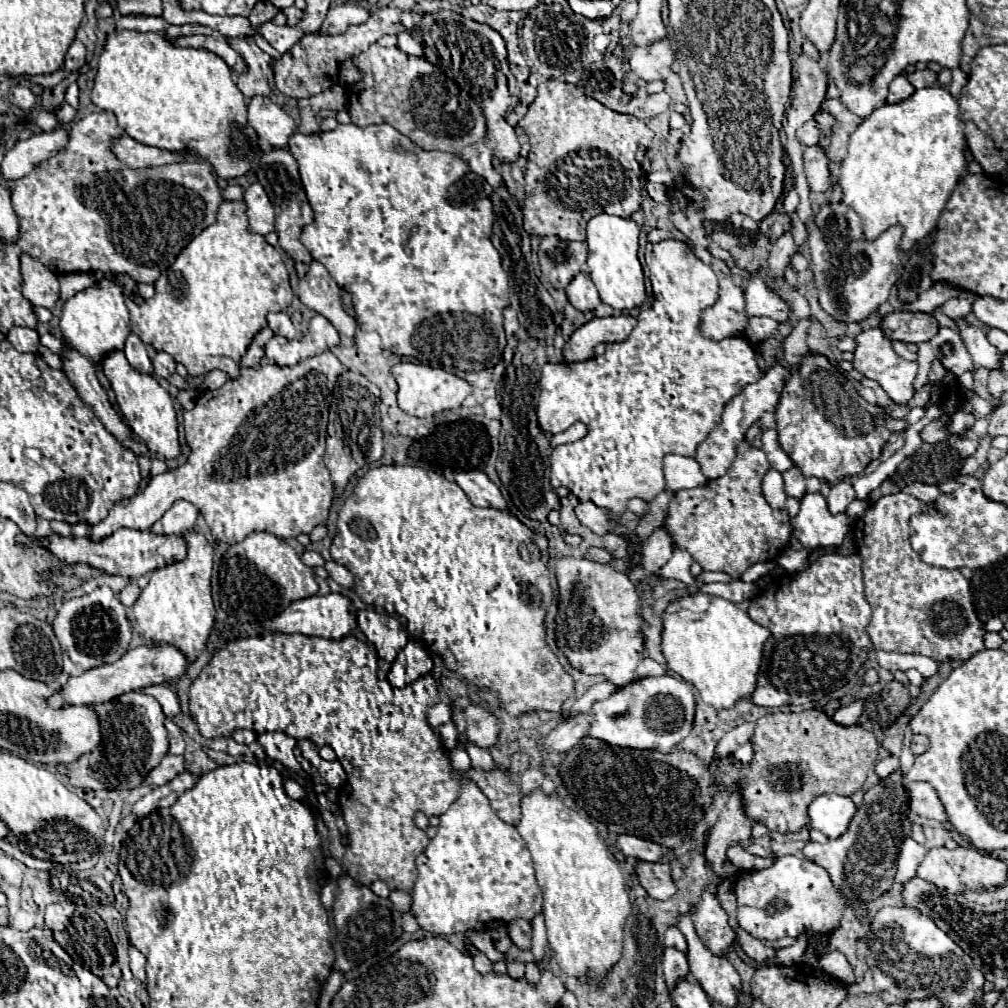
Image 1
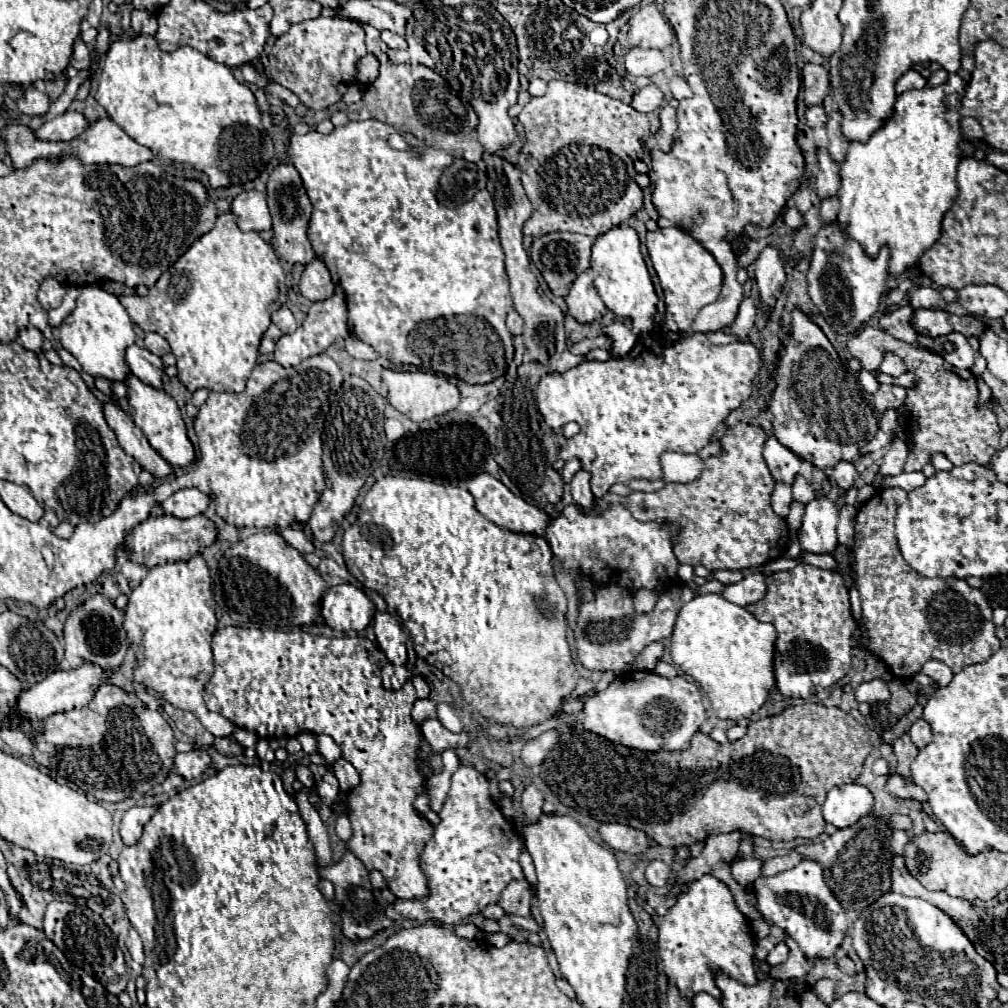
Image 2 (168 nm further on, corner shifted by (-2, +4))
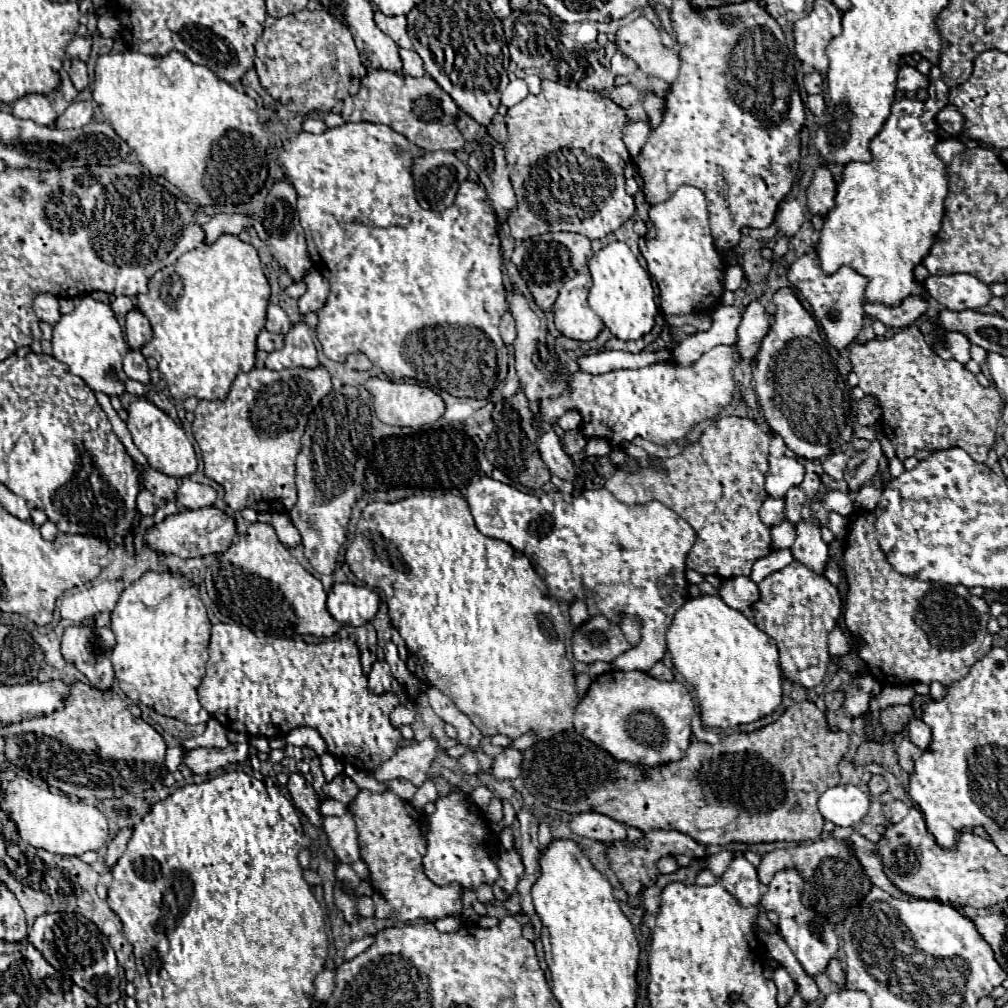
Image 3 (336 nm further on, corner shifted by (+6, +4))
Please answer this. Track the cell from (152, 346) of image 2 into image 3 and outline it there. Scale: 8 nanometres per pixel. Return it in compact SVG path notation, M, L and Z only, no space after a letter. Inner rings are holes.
M131 309L127 313L125 321L125 333L127 333L127 343L131 349L139 349L151 341L151 325L145 315L141 315L137 309Z

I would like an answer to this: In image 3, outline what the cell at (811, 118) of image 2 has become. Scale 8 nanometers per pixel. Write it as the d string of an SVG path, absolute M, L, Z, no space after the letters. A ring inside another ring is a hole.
M811 95L811 97L807 99L807 107L809 107L809 111L811 111L815 117L821 117L823 111L825 111L825 101L823 101L821 95Z

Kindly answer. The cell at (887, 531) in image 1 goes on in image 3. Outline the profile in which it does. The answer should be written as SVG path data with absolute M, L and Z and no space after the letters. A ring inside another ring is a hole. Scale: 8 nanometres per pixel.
M861 511L853 517L843 555L843 569L849 583L843 615L845 627L857 639L859 657L867 663L869 673L881 685L909 685L919 681L939 681L943 685L951 685L953 681L965 677L971 665L991 649L991 635L987 631L987 621L991 619L989 605L981 597L969 595L963 585L937 583L937 589L933 589L935 583L897 573L891 563L887 563L887 557L875 539L875 511Z

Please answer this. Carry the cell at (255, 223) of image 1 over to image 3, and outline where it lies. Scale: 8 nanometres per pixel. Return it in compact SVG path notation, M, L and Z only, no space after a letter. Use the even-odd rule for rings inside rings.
M219 213L219 215L213 215L211 221L207 225L203 225L203 231L205 231L205 241L207 243L213 243L219 235L223 233L231 233L231 235L239 235L245 227L255 227L257 235L267 241L269 237L267 231L265 231L263 225L257 221L257 219L251 219L249 215L245 213Z

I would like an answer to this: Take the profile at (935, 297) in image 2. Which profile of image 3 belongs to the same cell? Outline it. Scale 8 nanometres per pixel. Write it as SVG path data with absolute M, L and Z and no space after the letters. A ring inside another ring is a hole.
M909 295L901 301L901 305L883 305L883 303L865 303L865 315L869 315L871 319L879 319L889 327L895 329L903 329L913 325L919 315L923 315L927 311L927 299L921 295Z

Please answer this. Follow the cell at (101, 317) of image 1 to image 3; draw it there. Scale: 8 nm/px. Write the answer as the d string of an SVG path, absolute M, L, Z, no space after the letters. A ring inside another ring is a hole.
M91 295L73 297L75 311L63 315L53 327L53 357L69 365L71 373L81 377L89 389L103 391L107 395L121 395L125 391L125 371L123 357L129 351L123 329L115 319L111 307L103 301L93 299Z

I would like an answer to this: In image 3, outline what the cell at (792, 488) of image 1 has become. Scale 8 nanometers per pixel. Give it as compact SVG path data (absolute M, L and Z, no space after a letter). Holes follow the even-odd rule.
M793 487L789 489L789 493L785 495L785 515L791 523L797 523L801 519L801 509L805 503L805 493L801 487Z

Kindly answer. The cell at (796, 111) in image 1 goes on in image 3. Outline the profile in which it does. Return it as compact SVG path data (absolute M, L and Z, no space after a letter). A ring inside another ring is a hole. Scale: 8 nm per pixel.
M813 71L813 73L805 75L803 85L805 85L807 95L817 95L817 93L821 93L821 91L823 91L823 77L821 77L821 73Z

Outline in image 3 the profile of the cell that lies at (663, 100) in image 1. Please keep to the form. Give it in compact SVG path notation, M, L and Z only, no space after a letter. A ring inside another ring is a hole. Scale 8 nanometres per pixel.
M621 85L621 87L615 87L609 95L617 105L621 105L623 109L635 105L641 101L641 91L635 89L633 85Z

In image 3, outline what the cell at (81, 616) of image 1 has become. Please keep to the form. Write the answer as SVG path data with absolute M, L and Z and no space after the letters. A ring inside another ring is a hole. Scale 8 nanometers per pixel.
M71 625L61 639L63 659L75 665L97 689L109 689L115 677L111 665L113 647L115 635L109 627Z

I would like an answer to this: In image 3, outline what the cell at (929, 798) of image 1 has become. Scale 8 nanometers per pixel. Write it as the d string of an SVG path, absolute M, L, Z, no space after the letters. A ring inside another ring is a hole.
M873 775L871 781L867 783L867 787L869 787L869 793L875 795L875 797L879 797L885 791L889 791L889 785L887 785L887 781L881 775Z

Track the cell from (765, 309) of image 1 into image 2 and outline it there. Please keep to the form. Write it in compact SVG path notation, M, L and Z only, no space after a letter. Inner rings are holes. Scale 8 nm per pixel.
M751 297L743 299L741 305L739 305L739 313L735 317L735 321L727 327L727 333L729 335L735 335L735 337L747 337L751 327L753 327L753 321L755 321L755 315L757 315L757 305L753 303Z

